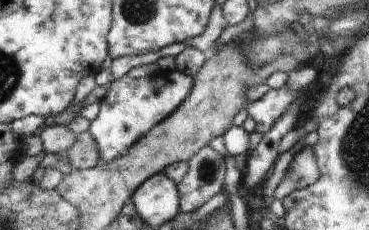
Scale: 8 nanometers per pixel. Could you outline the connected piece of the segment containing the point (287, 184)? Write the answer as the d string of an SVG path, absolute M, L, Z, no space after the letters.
M313 146L303 148L299 153L294 156L281 184L275 188L271 199L283 201L289 192L292 192L297 186L309 186L313 182L319 180L321 172L317 168L317 160L314 158Z

